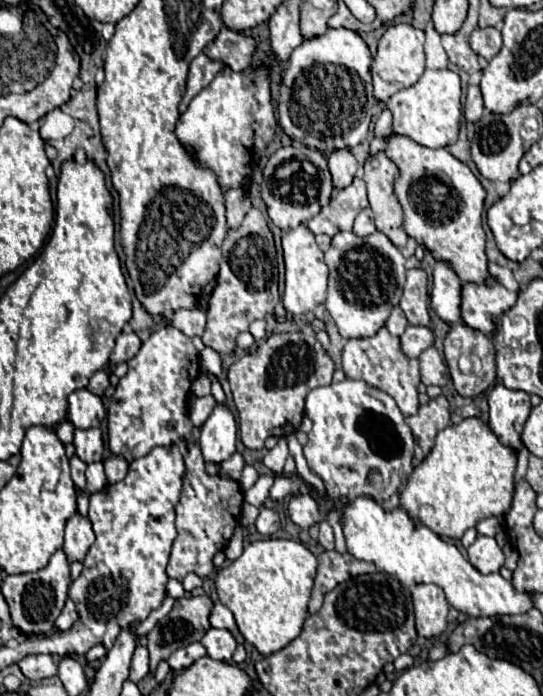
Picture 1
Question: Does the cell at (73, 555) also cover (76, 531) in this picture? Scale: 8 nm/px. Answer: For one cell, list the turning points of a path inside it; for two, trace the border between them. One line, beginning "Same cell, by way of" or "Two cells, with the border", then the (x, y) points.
Same cell, by way of (81, 545)

